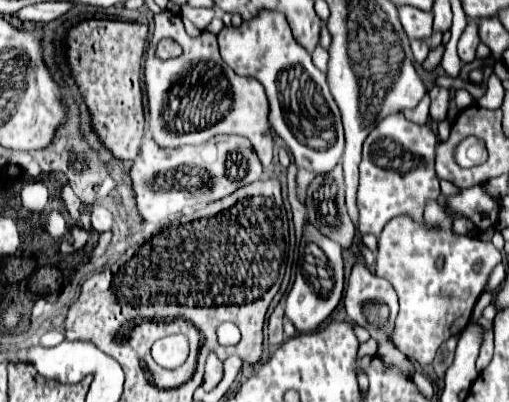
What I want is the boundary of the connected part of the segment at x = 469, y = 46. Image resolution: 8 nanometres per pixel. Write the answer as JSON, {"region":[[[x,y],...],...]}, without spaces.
{"region":[[[469,21],[467,29],[463,31],[461,39],[459,39],[459,59],[463,65],[475,61],[475,51],[477,51],[477,45],[479,45],[479,35],[477,35],[477,23],[475,21]]]}

